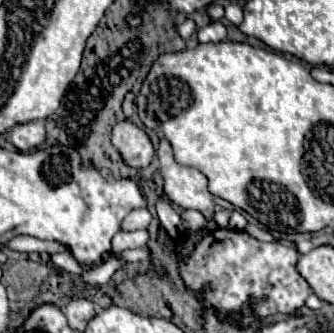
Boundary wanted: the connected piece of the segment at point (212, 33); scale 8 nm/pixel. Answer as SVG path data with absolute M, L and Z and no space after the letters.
M214 20L198 30L200 42L220 42L226 38L226 26L220 20Z

